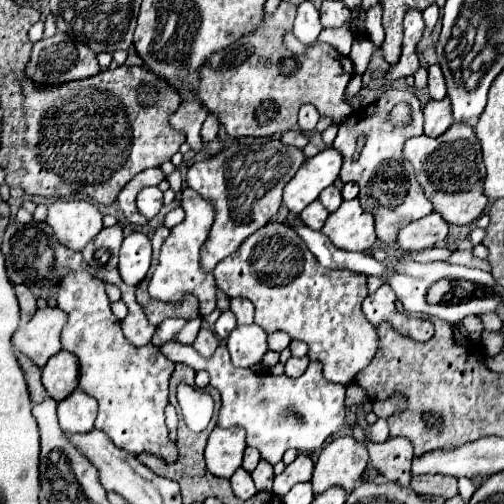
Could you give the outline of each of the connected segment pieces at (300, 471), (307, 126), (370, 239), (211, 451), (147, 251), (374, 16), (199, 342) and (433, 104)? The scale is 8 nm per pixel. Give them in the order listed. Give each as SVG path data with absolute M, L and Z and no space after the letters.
M298 454L298 458L286 466L286 470L274 478L274 494L276 496L284 496L294 484L298 482L308 482L314 470L314 462L310 460L308 454Z
M304 104L304 106L300 108L300 114L298 114L298 128L300 128L302 132L314 130L318 118L320 118L318 110L316 110L314 106L310 106L310 104Z
M358 198L344 200L336 212L332 212L322 228L322 232L340 250L366 252L374 246L374 218L366 212Z
M238 426L214 428L206 444L206 468L220 478L230 478L242 464L246 448L246 432Z
M132 232L124 238L122 250L120 250L120 276L126 284L136 286L144 280L152 260L152 246L150 238L142 232Z
M374 6L366 12L366 36L380 46L384 40L384 28L382 28L382 6Z
M200 328L194 344L192 344L202 356L212 356L214 350L218 348L218 338L212 330L206 330L206 328Z
M448 96L444 100L430 100L424 106L424 134L426 136L436 138L436 136L444 134L452 122L454 122L454 118L450 112Z

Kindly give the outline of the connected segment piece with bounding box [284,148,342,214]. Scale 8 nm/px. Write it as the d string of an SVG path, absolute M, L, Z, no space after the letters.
M328 148L312 158L306 158L300 170L284 188L284 204L292 214L300 214L312 204L324 188L328 188L340 174L342 156L338 150Z

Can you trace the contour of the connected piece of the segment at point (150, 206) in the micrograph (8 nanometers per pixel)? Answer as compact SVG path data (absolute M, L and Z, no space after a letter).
M156 186L142 188L142 192L138 192L136 206L138 206L138 212L142 216L154 218L160 212L160 208L162 208L162 192Z

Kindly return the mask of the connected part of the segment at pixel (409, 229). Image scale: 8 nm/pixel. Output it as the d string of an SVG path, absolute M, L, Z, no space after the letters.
M430 212L422 220L414 220L406 228L402 228L398 232L396 242L402 250L414 252L432 248L434 244L442 242L446 234L448 234L448 222L438 212Z

